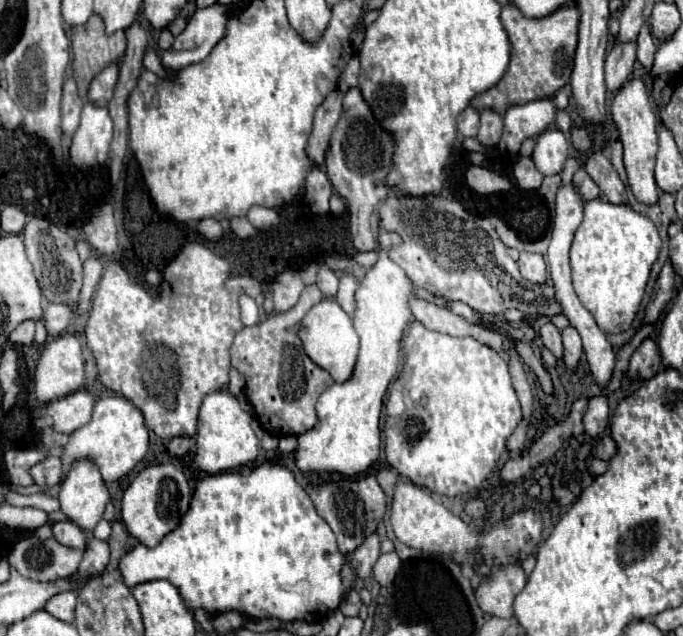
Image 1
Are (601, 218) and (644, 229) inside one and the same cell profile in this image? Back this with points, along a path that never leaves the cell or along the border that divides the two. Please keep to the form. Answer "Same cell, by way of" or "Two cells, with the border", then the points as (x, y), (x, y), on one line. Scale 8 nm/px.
Same cell, by way of (621, 217), (635, 224)

